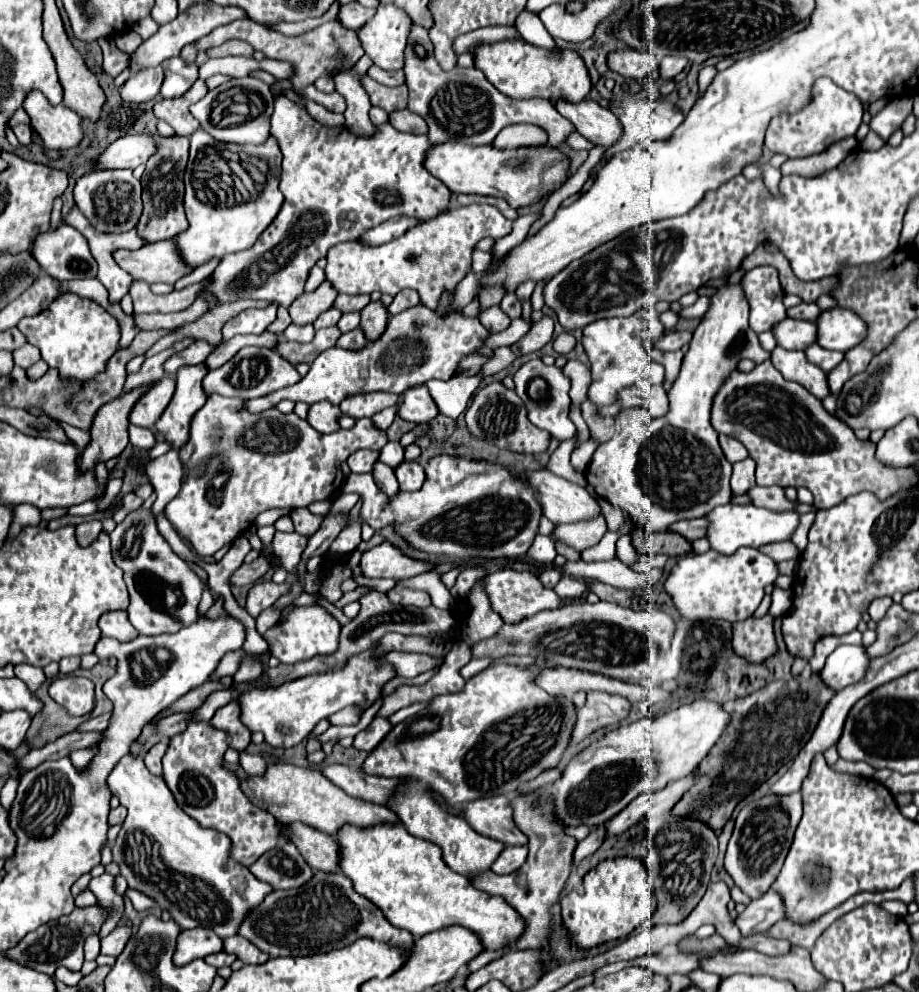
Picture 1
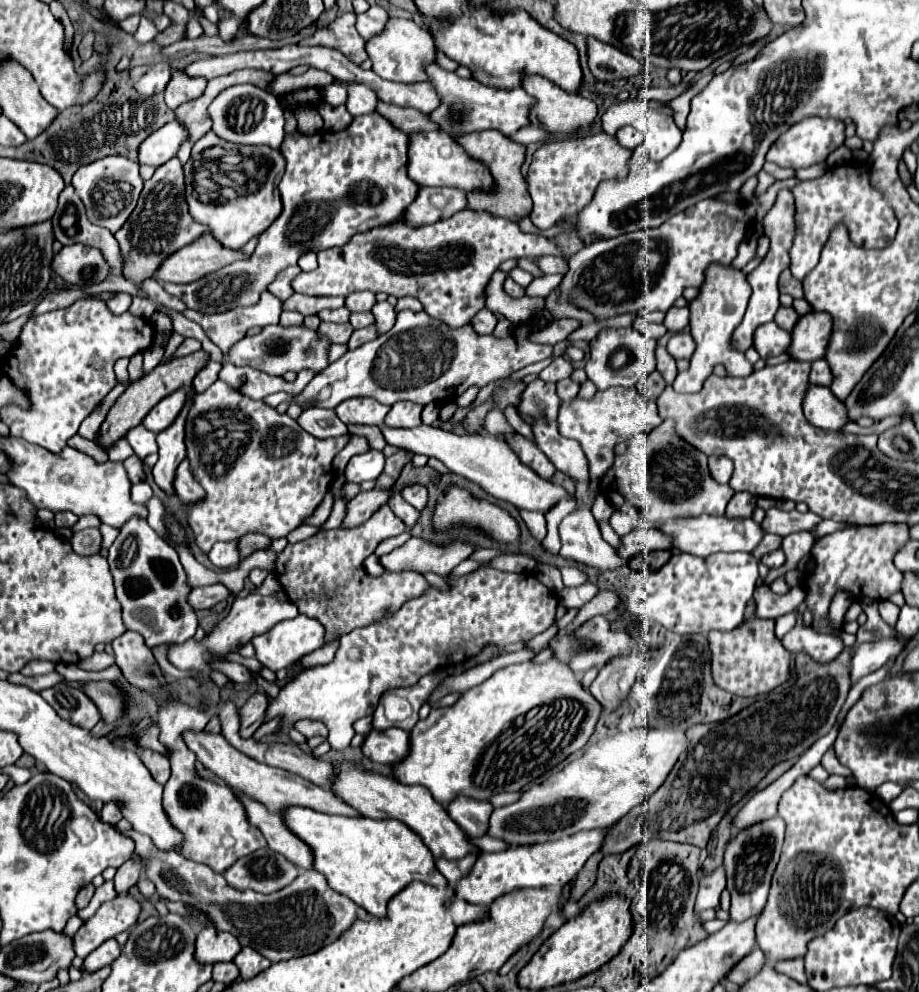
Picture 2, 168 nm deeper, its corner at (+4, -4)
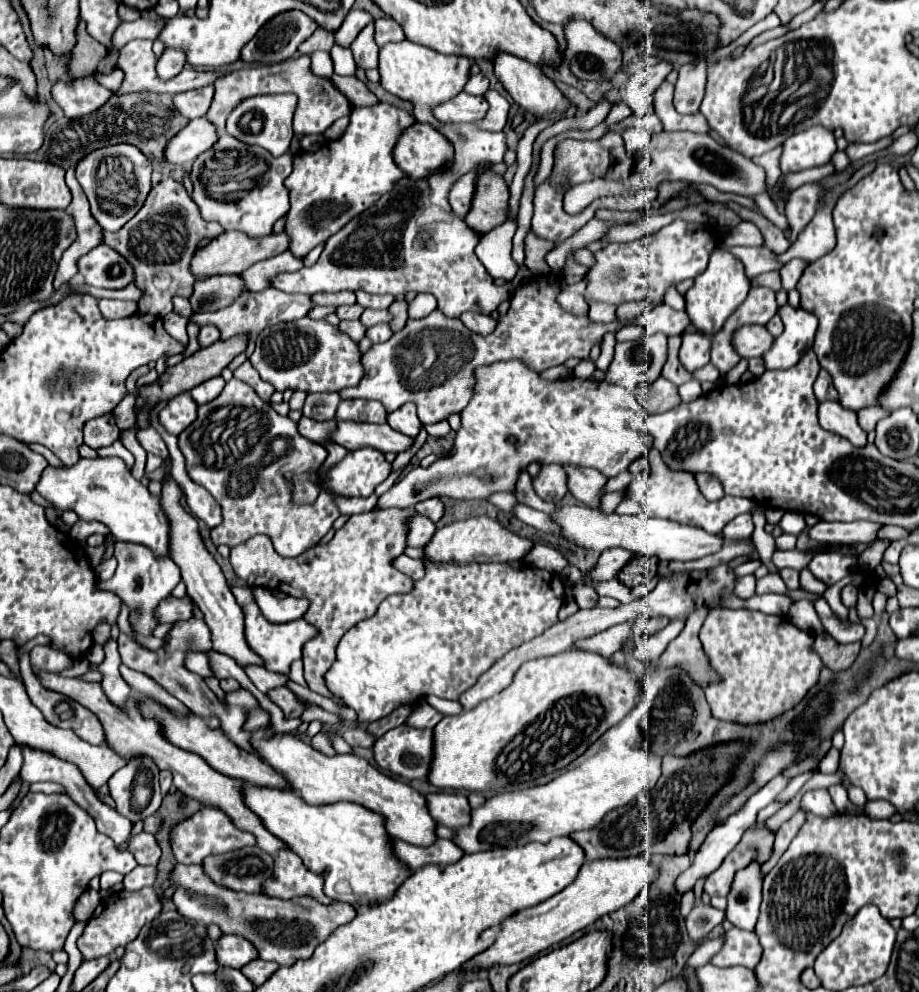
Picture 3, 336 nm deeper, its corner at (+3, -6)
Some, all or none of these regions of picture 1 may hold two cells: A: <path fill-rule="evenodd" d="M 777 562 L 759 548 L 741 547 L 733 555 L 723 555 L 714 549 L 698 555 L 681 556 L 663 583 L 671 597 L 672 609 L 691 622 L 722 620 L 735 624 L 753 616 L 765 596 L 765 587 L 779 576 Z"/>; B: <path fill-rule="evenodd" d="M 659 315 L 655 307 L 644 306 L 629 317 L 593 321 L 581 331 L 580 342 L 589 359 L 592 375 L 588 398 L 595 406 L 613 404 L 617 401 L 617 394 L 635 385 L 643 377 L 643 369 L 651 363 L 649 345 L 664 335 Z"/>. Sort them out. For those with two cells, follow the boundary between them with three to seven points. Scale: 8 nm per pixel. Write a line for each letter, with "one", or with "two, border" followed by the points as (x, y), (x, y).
A: one
B: one

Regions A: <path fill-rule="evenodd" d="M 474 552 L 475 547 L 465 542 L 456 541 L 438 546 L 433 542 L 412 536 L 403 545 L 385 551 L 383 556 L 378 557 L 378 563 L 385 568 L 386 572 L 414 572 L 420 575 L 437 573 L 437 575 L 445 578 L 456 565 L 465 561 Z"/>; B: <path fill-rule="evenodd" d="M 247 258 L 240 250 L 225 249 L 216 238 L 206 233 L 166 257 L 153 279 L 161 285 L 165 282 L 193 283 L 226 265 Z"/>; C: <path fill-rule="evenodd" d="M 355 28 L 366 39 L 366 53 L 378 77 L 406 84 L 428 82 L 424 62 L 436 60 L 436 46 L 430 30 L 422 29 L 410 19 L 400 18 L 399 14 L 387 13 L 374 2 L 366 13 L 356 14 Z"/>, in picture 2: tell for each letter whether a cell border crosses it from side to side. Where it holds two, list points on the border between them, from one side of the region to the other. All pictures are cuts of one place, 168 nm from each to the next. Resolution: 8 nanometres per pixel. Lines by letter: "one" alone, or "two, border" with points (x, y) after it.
A: one
B: one
C: two, border (391, 14), (384, 27), (366, 40)

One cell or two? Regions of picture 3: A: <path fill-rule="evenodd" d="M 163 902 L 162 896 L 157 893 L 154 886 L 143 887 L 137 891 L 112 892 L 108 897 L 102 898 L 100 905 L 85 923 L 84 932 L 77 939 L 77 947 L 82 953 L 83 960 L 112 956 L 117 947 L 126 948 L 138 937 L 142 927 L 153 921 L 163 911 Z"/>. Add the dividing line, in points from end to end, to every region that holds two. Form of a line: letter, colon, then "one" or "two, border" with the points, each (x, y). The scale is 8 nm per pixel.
A: one

